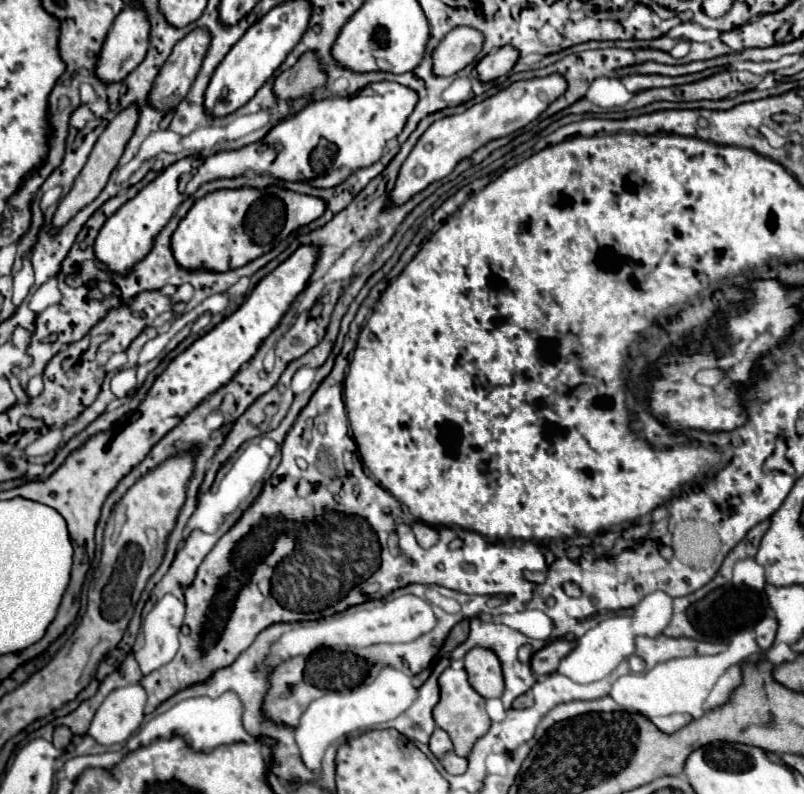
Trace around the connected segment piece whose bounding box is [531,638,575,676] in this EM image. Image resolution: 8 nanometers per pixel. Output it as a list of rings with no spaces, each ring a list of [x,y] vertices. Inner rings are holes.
[[[559,638],[559,640],[553,640],[553,642],[545,644],[531,658],[533,672],[541,674],[541,676],[553,674],[557,670],[557,666],[559,666],[561,658],[565,658],[573,648],[575,648],[575,640],[573,638]]]

